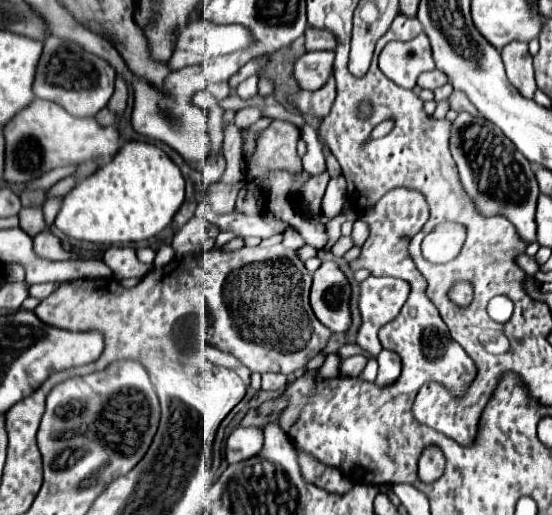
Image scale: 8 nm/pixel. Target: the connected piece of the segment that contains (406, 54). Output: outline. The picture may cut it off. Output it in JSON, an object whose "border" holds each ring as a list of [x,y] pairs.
{"border":[[[424,33],[408,43],[388,43],[380,53],[380,69],[396,85],[412,89],[420,73],[436,69]]]}

